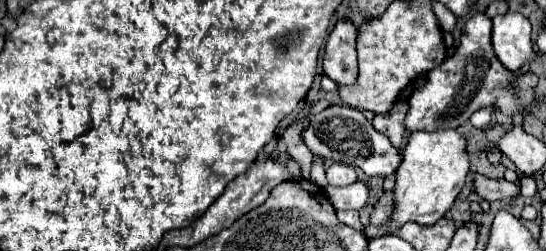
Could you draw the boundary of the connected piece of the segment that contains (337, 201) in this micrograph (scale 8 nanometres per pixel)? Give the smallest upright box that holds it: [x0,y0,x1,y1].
[324,181,368,209]

